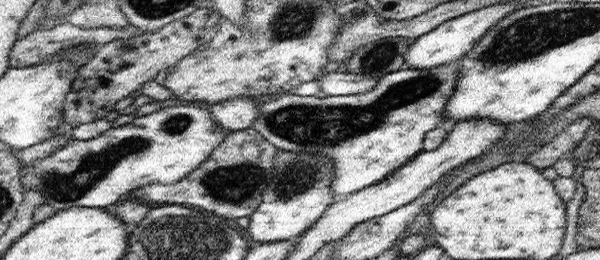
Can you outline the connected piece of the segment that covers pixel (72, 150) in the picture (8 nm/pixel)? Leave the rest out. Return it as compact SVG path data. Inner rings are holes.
M178 105L173 107L166 107L161 108L160 110L157 110L156 112L152 112L150 114L146 114L144 116L139 116L137 119L134 119L134 121L127 123L125 125L119 126L119 127L112 127L106 130L106 132L103 132L102 134L99 134L96 138L90 139L90 140L78 140L74 139L73 137L70 138L68 141L68 144L66 146L63 146L59 151L54 152L54 154L51 154L50 156L47 156L46 158L43 158L42 160L38 159L37 161L34 161L31 165L28 165L27 167L22 167L21 162L21 169L19 172L19 175L21 176L22 184L25 188L35 188L39 194L43 195L44 203L50 204L50 206L58 213L59 211L70 209L73 207L86 207L86 208L104 208L107 206L110 206L111 204L118 204L119 202L123 201L124 199L127 199L130 192L133 192L133 190L136 190L137 188L141 188L141 186L146 186L147 184L152 184L153 182L161 182L162 184L176 184L177 182L180 182L185 176L188 176L193 170L196 170L198 168L198 165L202 164L211 154L214 148L216 146L220 145L222 140L224 140L224 137L227 135L226 130L224 130L221 126L218 126L215 124L215 120L211 117L209 109L202 109L201 107L198 107L197 105Z

